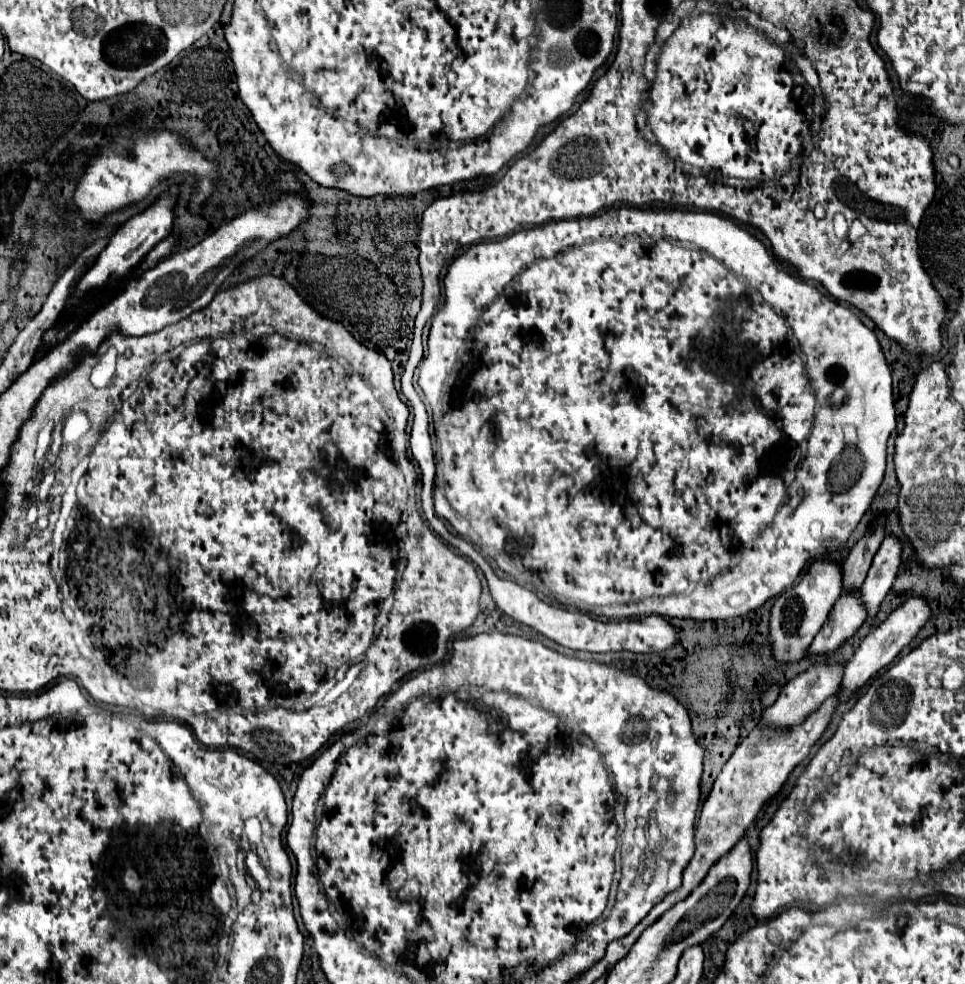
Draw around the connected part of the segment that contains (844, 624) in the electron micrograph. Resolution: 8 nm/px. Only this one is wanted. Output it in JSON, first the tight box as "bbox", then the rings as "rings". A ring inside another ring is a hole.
{"bbox":[807,591,867,657],"rings":[[[859,591],[841,595],[829,613],[829,619],[825,621],[825,625],[809,645],[807,655],[815,657],[815,655],[835,653],[839,647],[845,645],[847,639],[851,639],[857,633],[865,617],[867,613],[859,599]]]}

